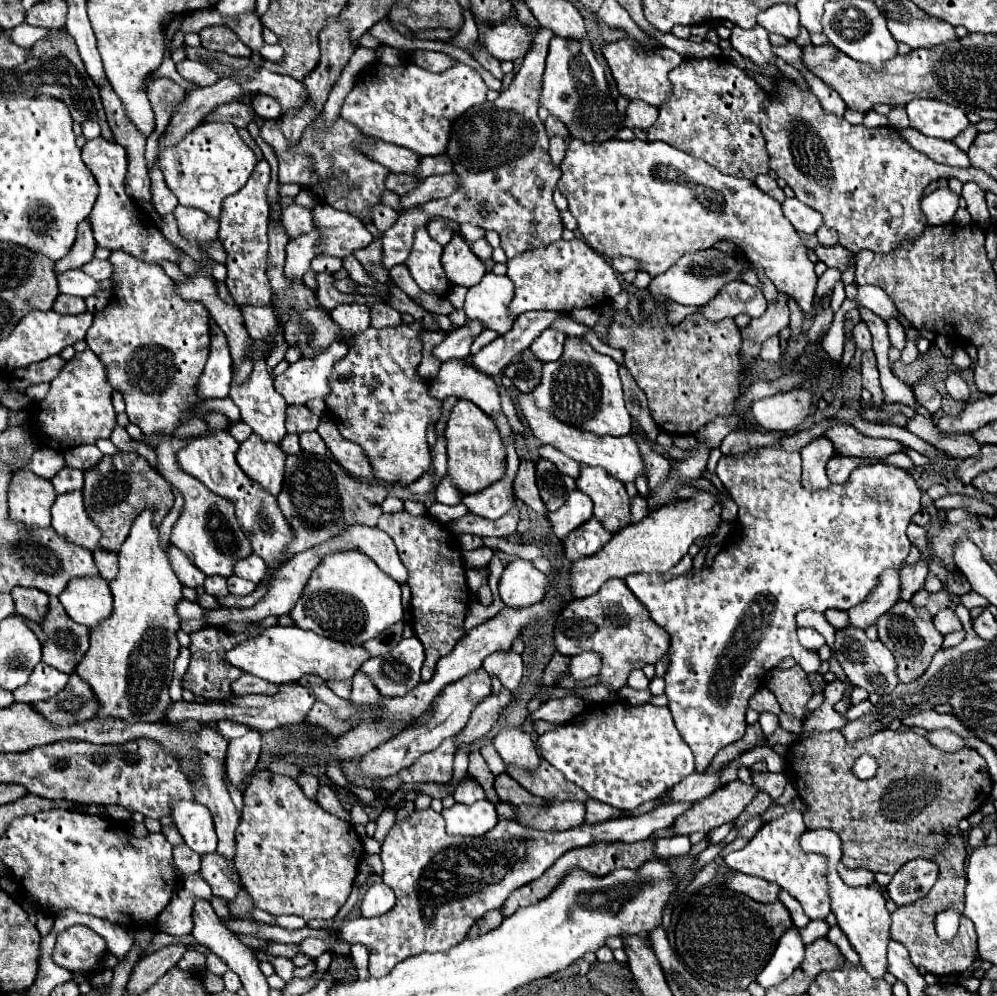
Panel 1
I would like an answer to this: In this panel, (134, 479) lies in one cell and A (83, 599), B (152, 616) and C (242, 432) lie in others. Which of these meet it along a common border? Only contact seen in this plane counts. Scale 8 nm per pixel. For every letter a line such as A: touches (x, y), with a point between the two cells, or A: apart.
A: apart
B: touches (133, 523)
C: apart

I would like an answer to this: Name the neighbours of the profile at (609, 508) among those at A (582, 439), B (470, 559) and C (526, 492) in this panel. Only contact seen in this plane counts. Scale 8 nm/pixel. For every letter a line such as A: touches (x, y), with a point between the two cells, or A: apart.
A: touches (603, 469)
B: apart
C: apart

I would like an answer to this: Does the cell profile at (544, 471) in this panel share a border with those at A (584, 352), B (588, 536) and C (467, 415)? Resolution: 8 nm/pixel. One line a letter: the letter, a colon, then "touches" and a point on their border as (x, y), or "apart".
A: apart
B: apart
C: apart

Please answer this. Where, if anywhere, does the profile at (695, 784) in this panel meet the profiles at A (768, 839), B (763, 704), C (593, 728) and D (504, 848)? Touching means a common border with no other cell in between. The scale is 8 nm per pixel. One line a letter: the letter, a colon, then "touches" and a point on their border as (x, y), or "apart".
A: apart
B: apart
C: touches (676, 784)
D: touches (675, 802)

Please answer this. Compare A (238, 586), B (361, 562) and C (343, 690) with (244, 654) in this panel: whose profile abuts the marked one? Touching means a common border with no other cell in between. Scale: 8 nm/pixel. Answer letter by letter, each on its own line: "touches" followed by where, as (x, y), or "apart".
A: apart
B: touches (326, 636)
C: touches (339, 679)

